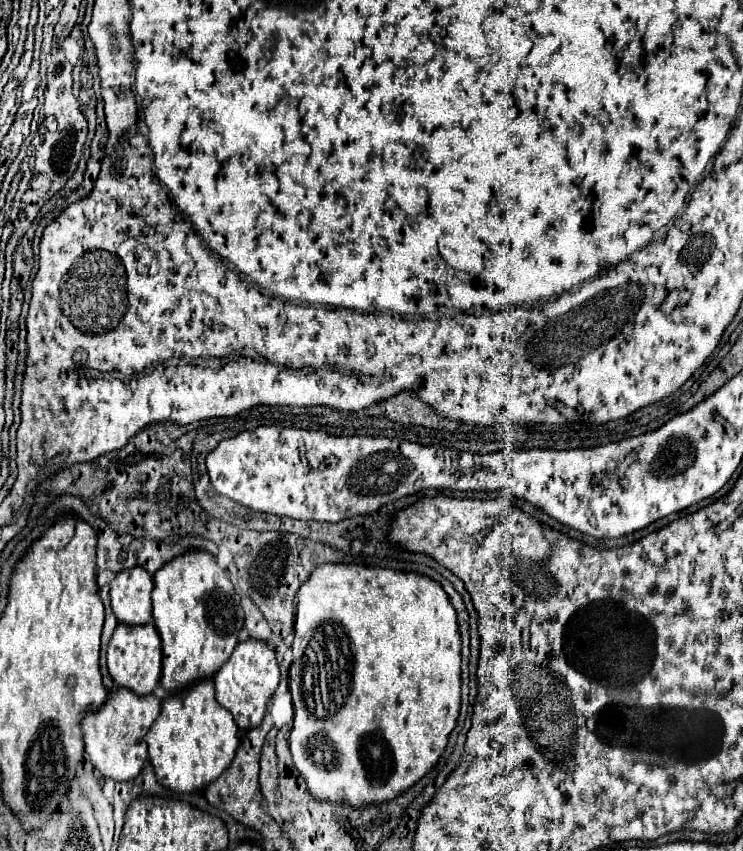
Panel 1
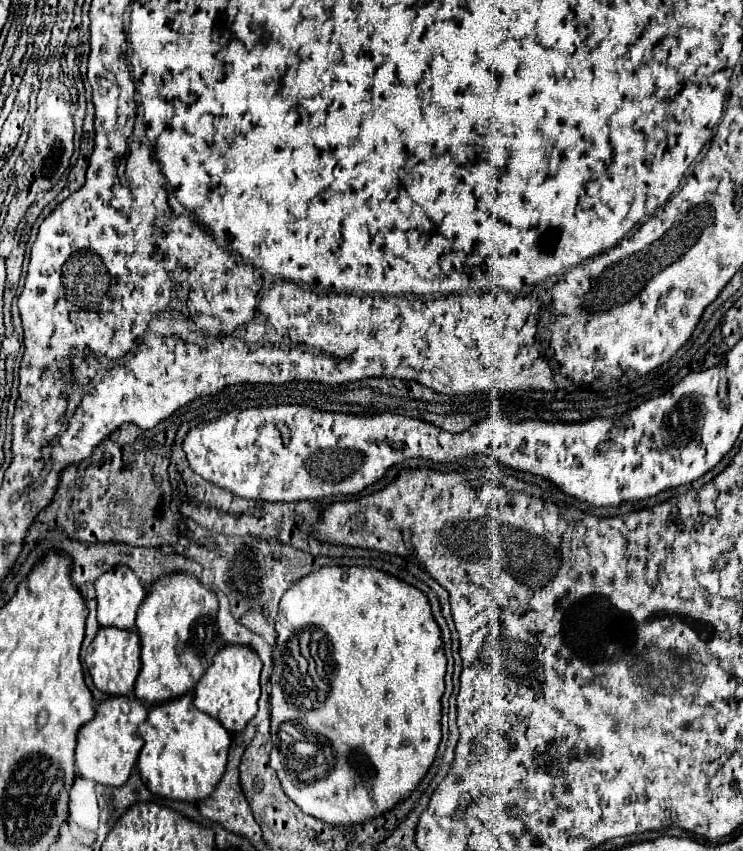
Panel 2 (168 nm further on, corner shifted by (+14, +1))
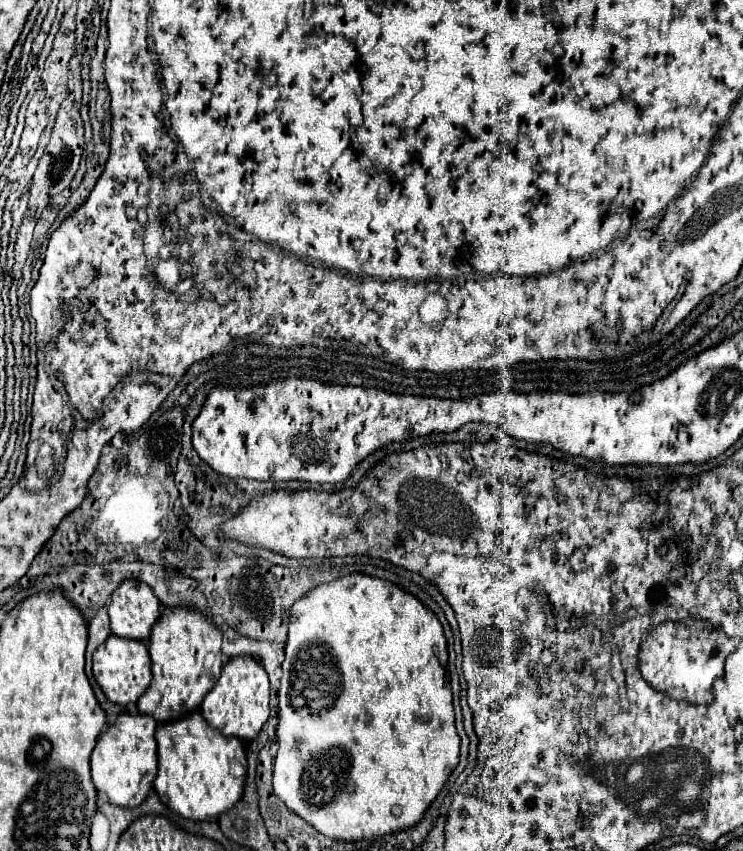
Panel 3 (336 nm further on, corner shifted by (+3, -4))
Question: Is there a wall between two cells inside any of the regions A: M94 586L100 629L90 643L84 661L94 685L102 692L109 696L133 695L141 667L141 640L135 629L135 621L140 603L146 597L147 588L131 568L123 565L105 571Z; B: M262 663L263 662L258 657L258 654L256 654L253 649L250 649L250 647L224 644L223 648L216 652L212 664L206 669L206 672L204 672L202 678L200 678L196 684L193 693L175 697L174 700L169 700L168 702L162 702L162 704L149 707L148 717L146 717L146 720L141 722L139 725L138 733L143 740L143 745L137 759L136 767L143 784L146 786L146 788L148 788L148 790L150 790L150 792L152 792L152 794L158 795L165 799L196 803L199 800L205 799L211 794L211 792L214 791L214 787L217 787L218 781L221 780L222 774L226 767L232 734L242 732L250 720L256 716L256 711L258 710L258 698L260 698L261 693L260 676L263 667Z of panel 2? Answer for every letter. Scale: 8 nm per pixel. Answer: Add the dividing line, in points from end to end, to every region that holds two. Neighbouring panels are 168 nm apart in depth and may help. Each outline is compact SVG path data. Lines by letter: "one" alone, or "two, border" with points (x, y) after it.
A: two, border (100, 627), (114, 626), (135, 629)
B: two, border (193, 693), (193, 703), (209, 713), (232, 733)

